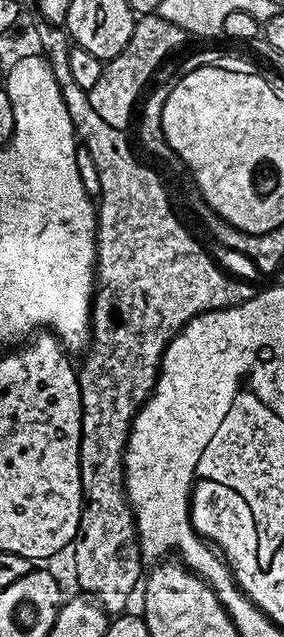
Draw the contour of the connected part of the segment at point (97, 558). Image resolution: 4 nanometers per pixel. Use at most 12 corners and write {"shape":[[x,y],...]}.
{"shape":[[34,27],[97,166],[95,341],[78,369],[78,591],[139,580],[123,449],[163,353],[253,295],[175,217]]}

